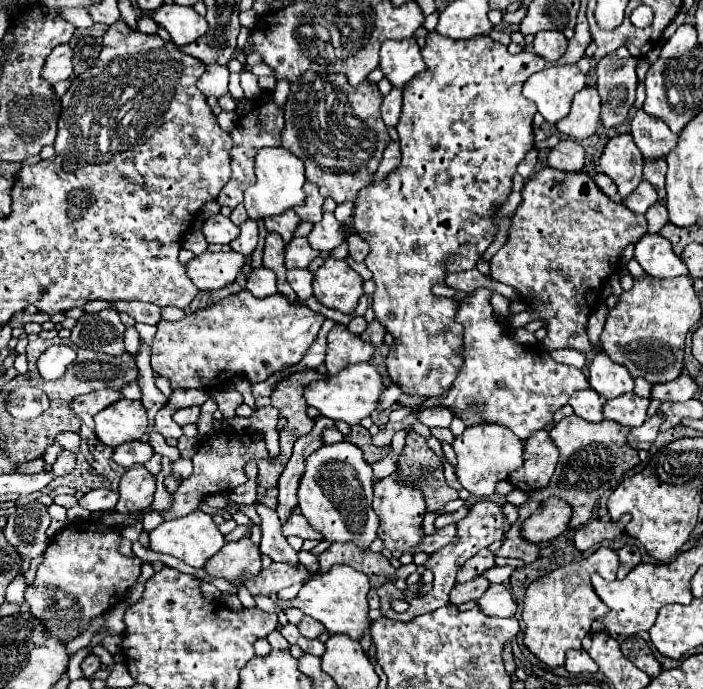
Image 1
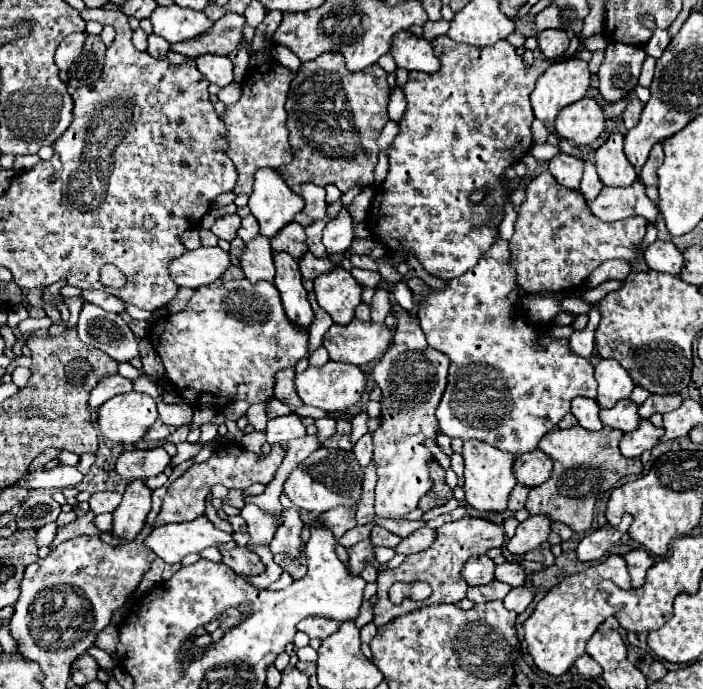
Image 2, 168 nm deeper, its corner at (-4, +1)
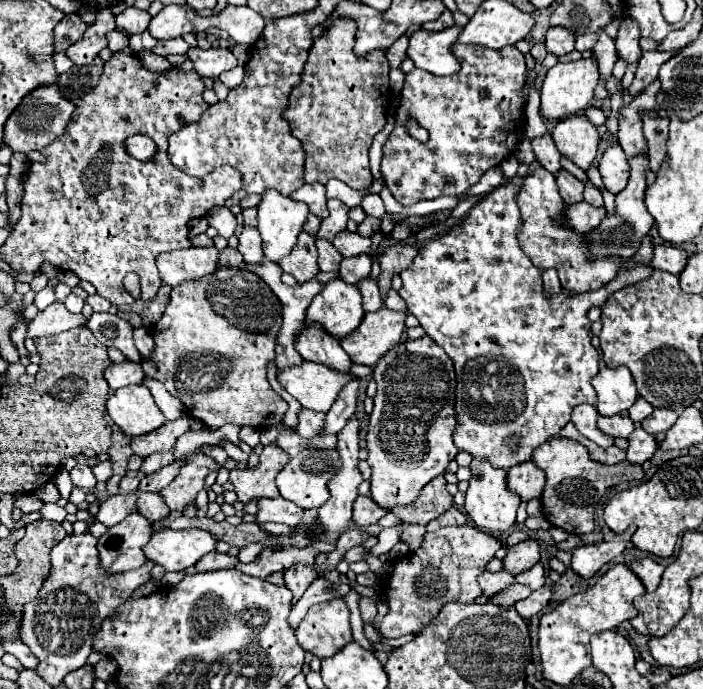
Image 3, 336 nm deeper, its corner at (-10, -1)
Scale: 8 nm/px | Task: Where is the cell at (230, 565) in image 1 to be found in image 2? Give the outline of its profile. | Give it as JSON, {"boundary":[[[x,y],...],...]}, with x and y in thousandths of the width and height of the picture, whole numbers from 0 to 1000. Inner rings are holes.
{"boundary":[[[350,731],[341,749],[353,761],[353,775],[356,775],[356,790],[350,792],[353,798],[358,798],[364,790],[384,790],[384,784],[390,781],[390,766],[401,761],[401,746],[373,743],[373,737],[367,737],[364,731]]]}

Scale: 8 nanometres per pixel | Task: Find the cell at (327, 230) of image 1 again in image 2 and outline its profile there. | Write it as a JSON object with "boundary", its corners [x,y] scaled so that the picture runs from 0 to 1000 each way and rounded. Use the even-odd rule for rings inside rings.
{"boundary":[[[489,302],[475,319],[467,322],[467,328],[461,331],[461,343],[458,343],[458,354],[464,357],[467,369],[486,369],[498,360],[504,345],[504,328],[501,328],[501,316],[495,311],[495,305]]]}

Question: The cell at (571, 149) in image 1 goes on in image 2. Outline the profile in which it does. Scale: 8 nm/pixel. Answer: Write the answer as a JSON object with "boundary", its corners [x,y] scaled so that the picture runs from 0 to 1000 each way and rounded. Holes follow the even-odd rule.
{"boundary":[[[794,224],[782,232],[780,247],[794,261],[794,267],[799,267],[811,276],[822,276],[825,261],[828,261],[831,232],[822,232],[822,229],[808,226],[808,224]]]}

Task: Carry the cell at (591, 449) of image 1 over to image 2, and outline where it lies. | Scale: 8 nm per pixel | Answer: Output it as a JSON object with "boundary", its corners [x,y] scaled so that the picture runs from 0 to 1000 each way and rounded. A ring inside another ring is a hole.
{"boundary":[[[825,618],[780,627],[768,639],[765,650],[785,668],[785,688],[774,702],[754,711],[748,740],[754,746],[771,746],[788,758],[799,758],[817,772],[834,772],[845,752],[845,729],[851,717],[873,708],[873,702],[888,691],[908,691],[913,685],[910,665],[882,662],[879,642],[885,630],[888,627],[862,618],[851,627],[839,627]]]}

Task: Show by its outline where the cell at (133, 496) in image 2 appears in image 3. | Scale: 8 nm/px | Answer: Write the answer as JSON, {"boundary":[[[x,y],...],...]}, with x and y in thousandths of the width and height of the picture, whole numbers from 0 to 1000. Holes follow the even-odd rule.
{"boundary":[[[196,740],[182,746],[171,761],[154,766],[154,772],[139,784],[142,819],[154,830],[188,827],[205,819],[208,807],[202,792],[216,778],[216,758]]]}

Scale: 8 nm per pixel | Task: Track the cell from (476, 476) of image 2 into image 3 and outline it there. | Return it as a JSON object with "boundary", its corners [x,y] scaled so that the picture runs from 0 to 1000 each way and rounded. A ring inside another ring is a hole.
{"boundary":[[[674,665],[669,682],[671,682],[671,694],[663,711],[660,740],[669,746],[674,761],[680,766],[694,766],[694,772],[717,772],[728,766],[734,758],[734,740],[743,726],[737,723],[737,717],[725,714],[720,700],[720,682],[703,679],[691,665]]]}

